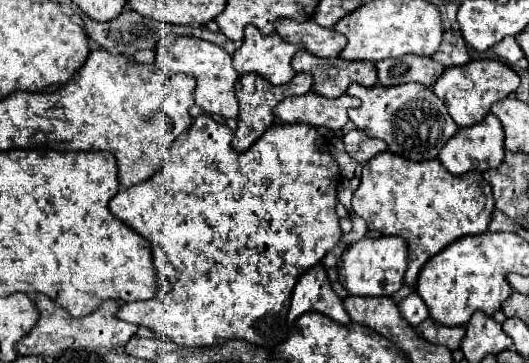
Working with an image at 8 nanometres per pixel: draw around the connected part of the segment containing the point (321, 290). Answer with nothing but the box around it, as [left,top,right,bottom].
[287,263,351,325]

